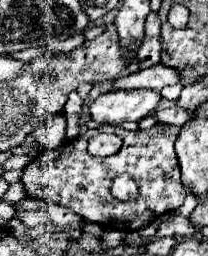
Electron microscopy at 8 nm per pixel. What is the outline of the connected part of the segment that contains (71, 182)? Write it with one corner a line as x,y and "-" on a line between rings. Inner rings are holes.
156,123
150,129
126,131
122,127
102,125
98,129
90,129
88,133
64,141
58,149
40,151
24,169
22,183
26,195
32,199
46,199
50,203
58,203
62,207
72,209
84,221
92,221
110,229
120,231
140,231
150,221
162,217
164,213
176,211
184,199
186,189
180,181
180,165
174,153
174,141
180,133
180,127
160,125
-
96,133
116,133
122,137
124,145
116,155
110,157
94,157
88,153
88,139
-
128,173
140,185
140,197
134,203
120,203
110,193
110,183
116,175

